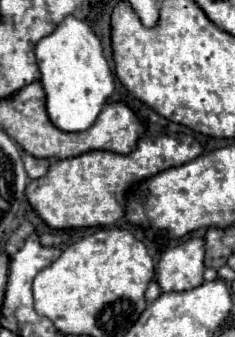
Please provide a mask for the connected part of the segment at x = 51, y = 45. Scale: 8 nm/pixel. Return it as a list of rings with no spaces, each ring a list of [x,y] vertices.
[[[68,16],[50,36],[38,42],[36,60],[42,72],[40,82],[46,92],[46,112],[50,122],[64,132],[88,130],[116,88],[114,74],[104,58],[98,36],[84,20]]]

